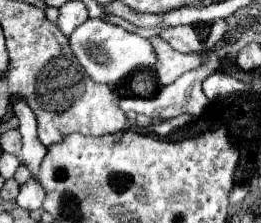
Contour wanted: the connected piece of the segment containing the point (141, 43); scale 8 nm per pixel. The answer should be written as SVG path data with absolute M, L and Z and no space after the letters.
M87 19L69 37L69 47L87 75L97 83L107 83L111 87L119 85L135 69L155 69L155 53L147 39L125 31L103 19Z

